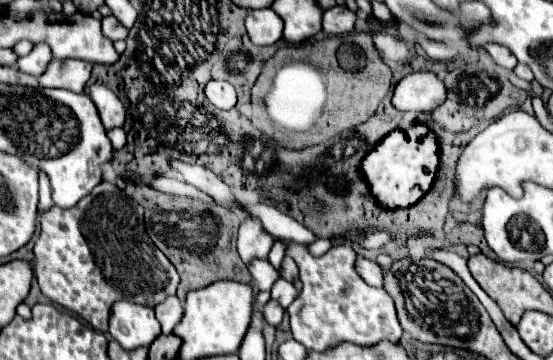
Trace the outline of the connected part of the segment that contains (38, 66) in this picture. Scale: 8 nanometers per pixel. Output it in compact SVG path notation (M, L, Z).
M36 44L28 56L18 58L18 68L26 74L40 76L40 74L44 74L50 60L52 60L52 50L48 50L48 46L44 46L44 44Z

